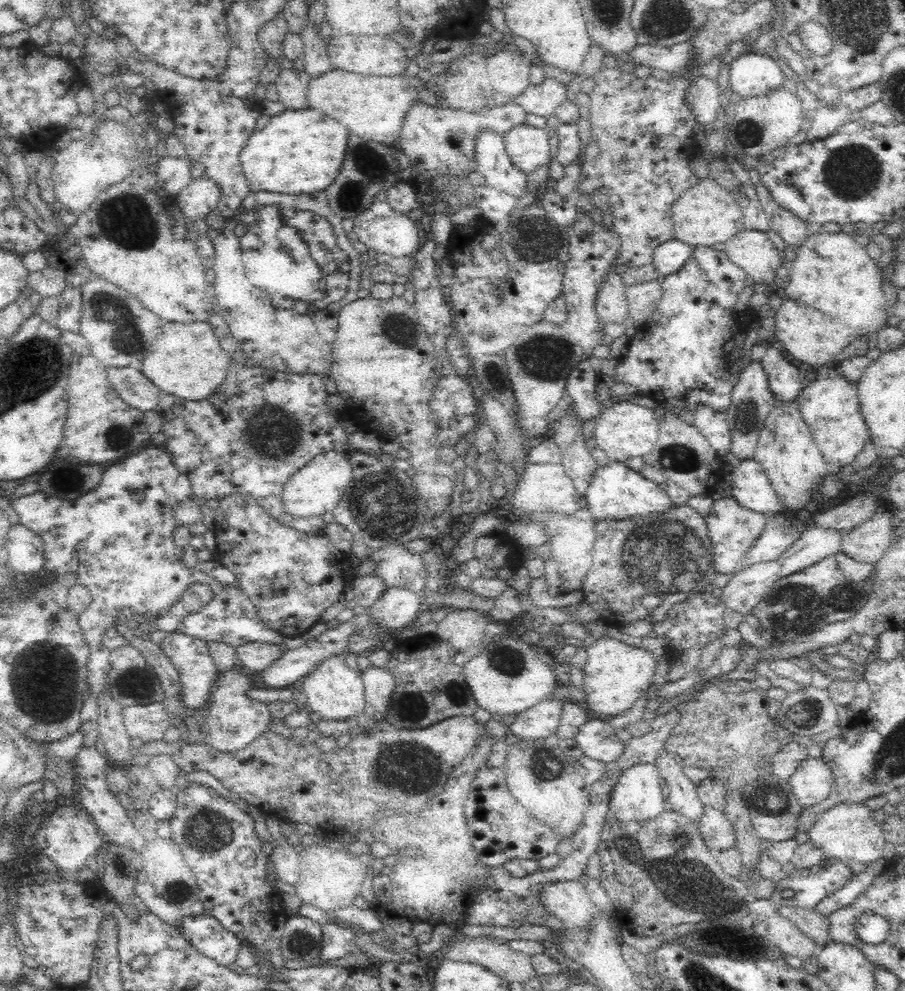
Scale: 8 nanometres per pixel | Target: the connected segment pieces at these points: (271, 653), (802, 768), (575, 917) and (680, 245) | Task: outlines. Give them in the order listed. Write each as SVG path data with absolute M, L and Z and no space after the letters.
M251 642L235 647L237 662L245 673L257 675L284 653L286 645Z
M816 750L803 760L784 788L793 794L802 807L822 802L831 793L833 774L831 768Z
M579 881L542 886L541 902L545 910L568 929L584 929L596 914L591 897Z
M676 238L667 240L655 248L652 264L654 268L658 269L660 275L666 277L680 270L688 262L694 250L695 248L690 244Z

